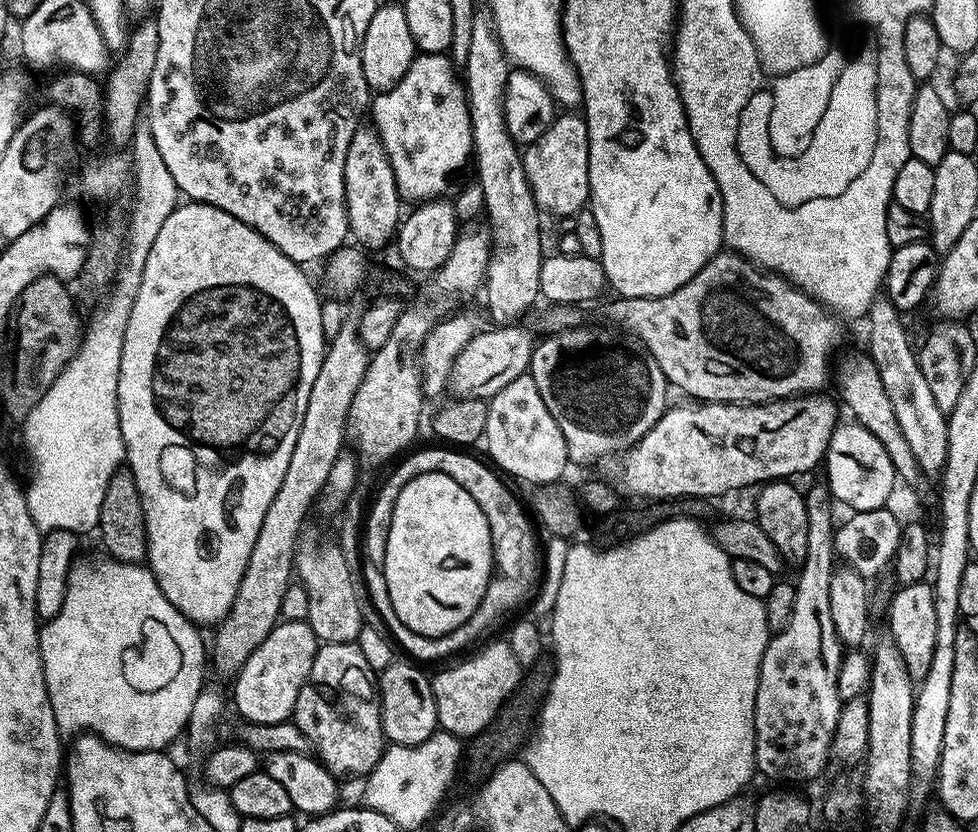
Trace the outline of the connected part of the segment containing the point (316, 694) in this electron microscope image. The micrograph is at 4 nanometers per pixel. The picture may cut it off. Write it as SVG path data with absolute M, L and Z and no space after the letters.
M321 643L317 647L314 666L310 666L310 674L298 694L296 708L292 711L291 719L298 730L308 739L311 751L333 776L337 778L343 778L343 776L367 777L372 767L379 762L386 747L386 741L380 717L378 688L374 683L373 673L369 671L366 659L362 656L357 643Z

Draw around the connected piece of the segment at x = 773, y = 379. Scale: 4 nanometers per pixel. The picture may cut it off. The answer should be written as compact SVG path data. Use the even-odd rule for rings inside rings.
M731 250L717 252L686 286L678 286L670 294L612 298L608 316L618 327L641 340L637 341L658 362L673 389L681 388L688 395L685 397L717 404L762 404L819 393L823 389L820 387L830 380L832 351L844 336L841 321L813 296L806 295L783 276L761 271Z

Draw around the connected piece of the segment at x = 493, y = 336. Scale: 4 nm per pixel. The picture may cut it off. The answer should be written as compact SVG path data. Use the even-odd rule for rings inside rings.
M521 324L494 326L492 330L480 330L466 344L464 350L454 360L454 367L448 379L449 391L451 395L459 399L480 399L491 400L492 396L502 390L509 382L514 382L515 378L525 375L531 367L533 350L536 345L536 337Z

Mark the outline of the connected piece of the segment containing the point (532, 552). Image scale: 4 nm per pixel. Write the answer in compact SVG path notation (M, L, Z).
M508 488L502 489L501 492L479 492L476 490L472 492L472 497L474 502L478 502L482 514L486 514L486 522L490 526L494 571L492 581L488 584L488 589L478 606L478 610L474 610L471 618L462 622L462 626L458 626L454 636L453 634L427 636L410 630L410 626L404 625L398 618L394 606L390 606L386 578L384 577L384 565L368 564L363 573L373 604L377 608L378 614L384 619L385 629L390 633L391 639L397 645L400 643L409 652L409 654L407 653L409 657L417 656L417 658L412 657L417 661L446 659L456 648L455 640L460 644L474 643L479 636L486 635L507 612L514 611L531 594L532 587L536 584L536 571L540 568L540 552L536 549L536 532L532 529L533 521L530 516L530 521L528 521L528 516L524 513L519 498Z

